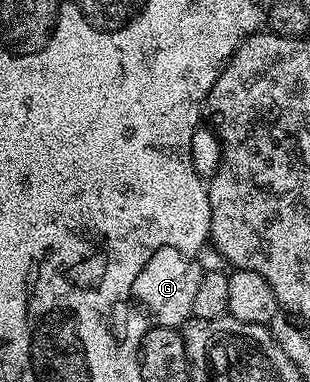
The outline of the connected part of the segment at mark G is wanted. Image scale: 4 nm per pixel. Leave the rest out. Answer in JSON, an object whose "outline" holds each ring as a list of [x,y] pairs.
{"outline":[[[163,245],[147,260],[141,275],[137,275],[131,288],[134,300],[150,314],[154,324],[179,329],[192,320],[193,303],[197,299],[197,291],[204,275],[202,267],[193,261],[195,260],[174,245]]]}

